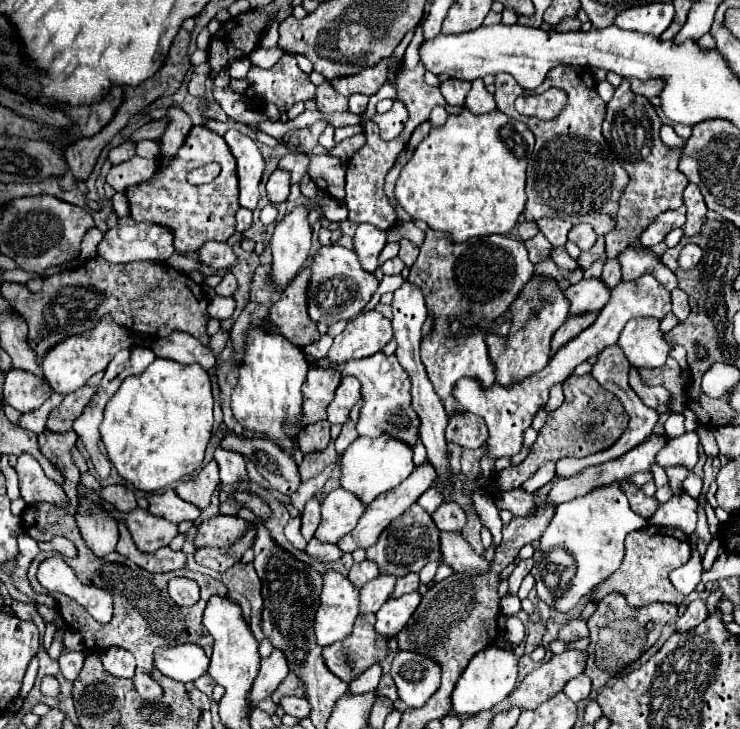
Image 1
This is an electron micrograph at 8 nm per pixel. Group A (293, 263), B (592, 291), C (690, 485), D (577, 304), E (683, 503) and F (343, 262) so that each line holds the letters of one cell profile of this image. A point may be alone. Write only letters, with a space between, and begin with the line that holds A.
A
B D
C
E
F

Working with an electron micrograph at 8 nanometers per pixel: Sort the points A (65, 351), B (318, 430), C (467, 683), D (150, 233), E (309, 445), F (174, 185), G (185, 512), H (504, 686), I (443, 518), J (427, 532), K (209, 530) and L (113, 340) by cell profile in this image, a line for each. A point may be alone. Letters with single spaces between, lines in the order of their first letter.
A L
B E
C H
D
F
G
I
J
K

